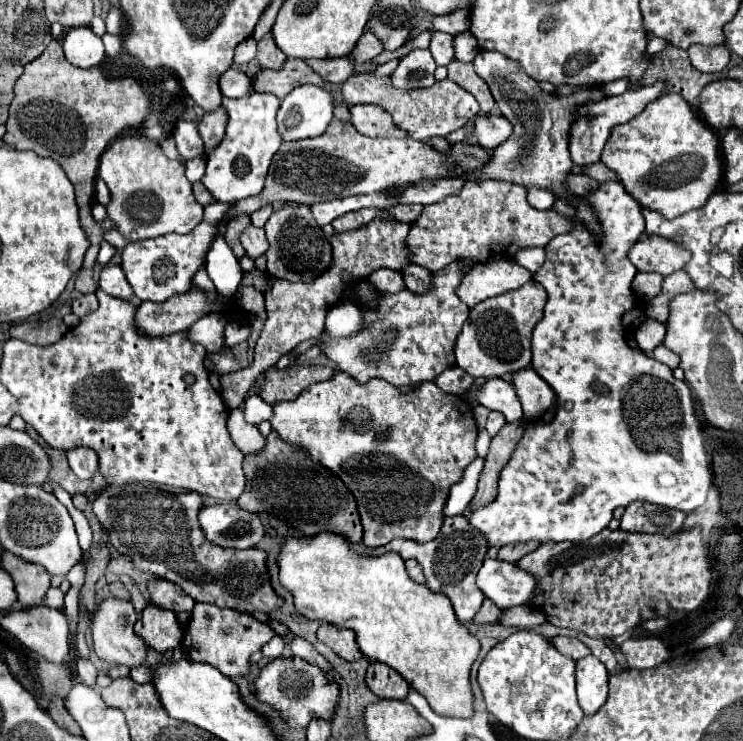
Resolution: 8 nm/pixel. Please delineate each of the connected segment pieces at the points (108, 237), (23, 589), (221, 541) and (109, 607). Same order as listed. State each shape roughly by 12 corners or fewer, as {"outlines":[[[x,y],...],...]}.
{"outlines":[[[117,230],[107,231],[104,240],[117,249],[129,241]],[[3,551],[19,603],[41,605],[51,587],[45,567]],[[237,503],[201,507],[209,543],[249,549],[263,537],[259,517]],[[107,599],[93,613],[93,649],[111,665],[139,667],[133,603]]]}

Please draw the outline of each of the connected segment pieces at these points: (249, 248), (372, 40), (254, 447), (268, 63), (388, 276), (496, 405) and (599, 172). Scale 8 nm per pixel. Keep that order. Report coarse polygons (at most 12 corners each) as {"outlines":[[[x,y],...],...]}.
{"outlines":[[[249,225],[241,235],[245,255],[257,259],[269,249],[263,229]],[[371,31],[355,45],[351,57],[359,63],[383,53],[383,43]],[[240,408],[227,419],[233,443],[245,453],[257,453],[265,439]],[[271,33],[257,43],[261,67],[279,69],[287,57]],[[393,269],[371,273],[377,291],[399,293],[405,289],[403,273]],[[487,379],[479,405],[503,413],[509,423],[523,417],[513,385]],[[603,163],[583,169],[599,183],[619,181],[613,171],[607,171]]]}

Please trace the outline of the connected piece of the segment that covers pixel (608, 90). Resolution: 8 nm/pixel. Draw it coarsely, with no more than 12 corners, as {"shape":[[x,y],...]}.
{"shape":[[619,79],[602,86],[607,96],[624,93],[630,87],[628,79]]}

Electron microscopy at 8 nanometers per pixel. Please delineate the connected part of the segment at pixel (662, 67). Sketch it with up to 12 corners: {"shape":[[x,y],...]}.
{"shape":[[667,47],[643,75],[643,85],[667,79],[665,93],[693,103],[707,83],[721,79],[695,71],[687,51]]}

